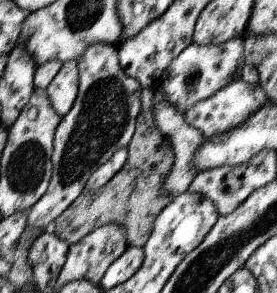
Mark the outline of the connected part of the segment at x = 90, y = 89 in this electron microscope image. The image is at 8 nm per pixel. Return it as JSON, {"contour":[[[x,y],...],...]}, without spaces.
{"contour":[[[94,44],[75,63],[79,66],[79,96],[55,131],[54,169],[48,189],[26,212],[27,228],[49,230],[55,221],[83,194],[87,180],[95,170],[120,150],[127,148],[134,138],[140,112],[142,86],[132,79],[119,63],[118,47]]]}

